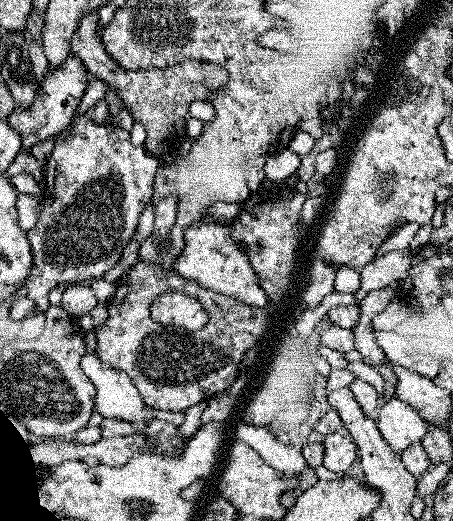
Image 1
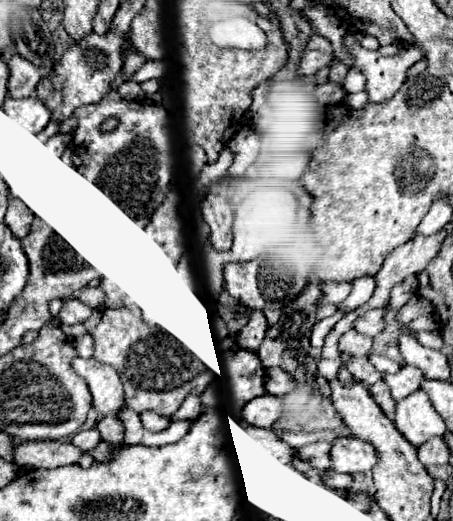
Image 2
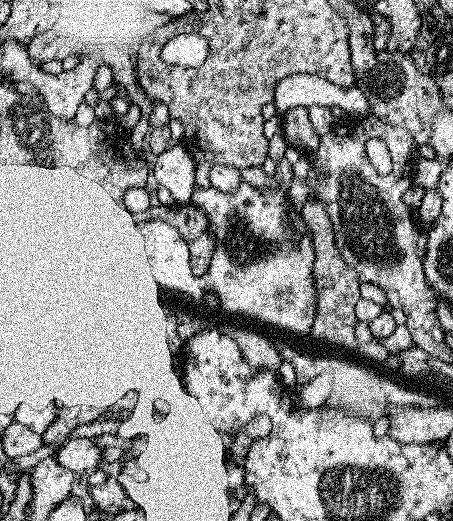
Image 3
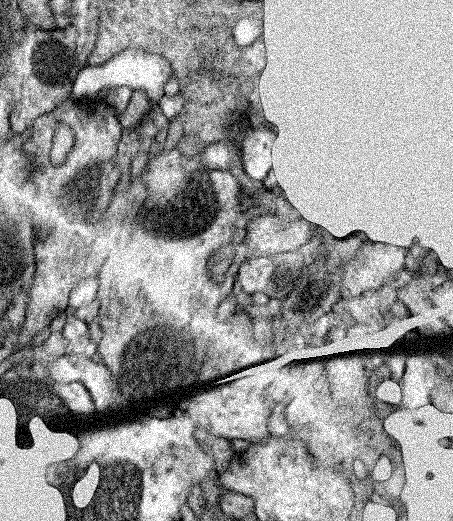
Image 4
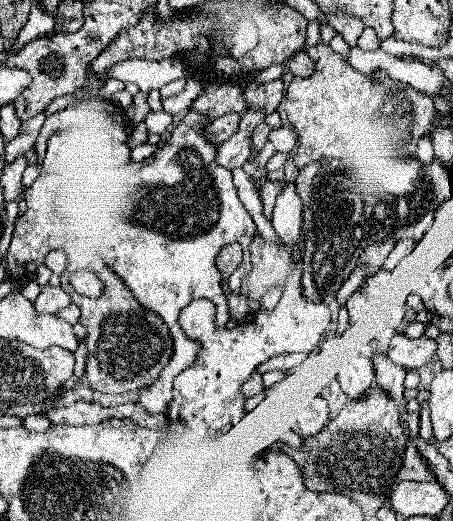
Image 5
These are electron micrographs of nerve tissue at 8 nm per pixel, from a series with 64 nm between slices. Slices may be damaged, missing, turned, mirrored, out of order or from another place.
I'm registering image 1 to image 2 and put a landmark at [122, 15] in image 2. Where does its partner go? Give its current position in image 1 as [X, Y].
[93, 30]

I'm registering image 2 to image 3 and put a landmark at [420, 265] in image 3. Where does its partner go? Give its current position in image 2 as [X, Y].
[33, 263]

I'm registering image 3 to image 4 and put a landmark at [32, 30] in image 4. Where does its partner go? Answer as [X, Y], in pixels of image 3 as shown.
[406, 51]

